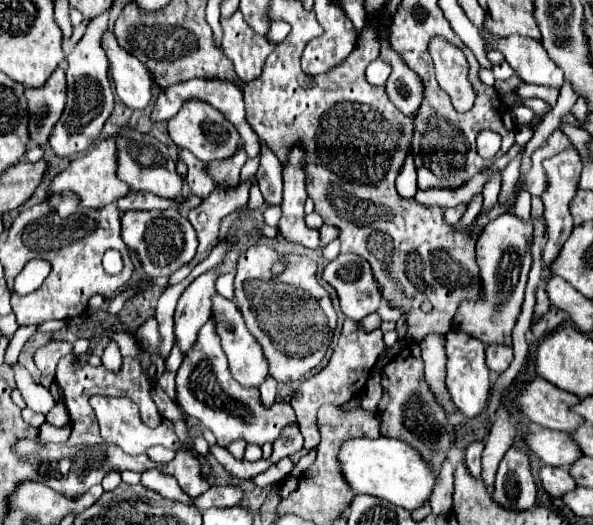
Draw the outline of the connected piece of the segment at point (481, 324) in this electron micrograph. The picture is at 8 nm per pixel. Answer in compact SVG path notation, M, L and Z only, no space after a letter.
M505 213L491 221L477 241L477 263L481 269L481 281L485 297L481 301L463 301L453 319L455 327L471 337L477 337L485 345L511 345L511 329L521 313L523 291L527 275L533 263L531 241L533 241L533 219L523 221L515 213Z

